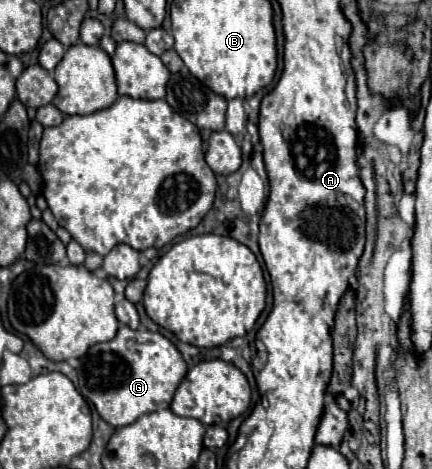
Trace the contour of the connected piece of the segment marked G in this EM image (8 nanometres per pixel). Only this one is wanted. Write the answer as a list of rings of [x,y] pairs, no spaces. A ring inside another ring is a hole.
[[[123,325],[111,341],[89,347],[87,355],[81,357],[77,387],[103,421],[113,427],[125,427],[145,413],[167,409],[171,393],[175,393],[185,373],[187,363],[167,337],[145,329],[133,331]]]

